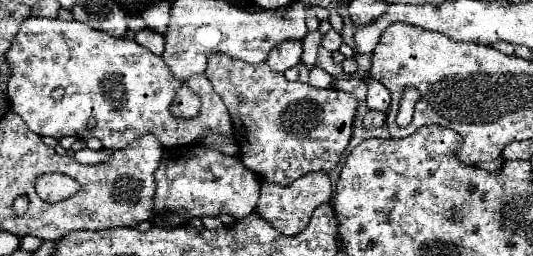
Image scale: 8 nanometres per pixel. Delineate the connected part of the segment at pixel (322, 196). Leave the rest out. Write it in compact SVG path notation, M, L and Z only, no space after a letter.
M310 172L286 188L260 180L260 198L254 208L254 214L260 214L260 218L270 222L270 226L274 226L282 236L294 236L306 230L314 210L326 204L330 200L330 194L332 194L332 186L326 172Z

